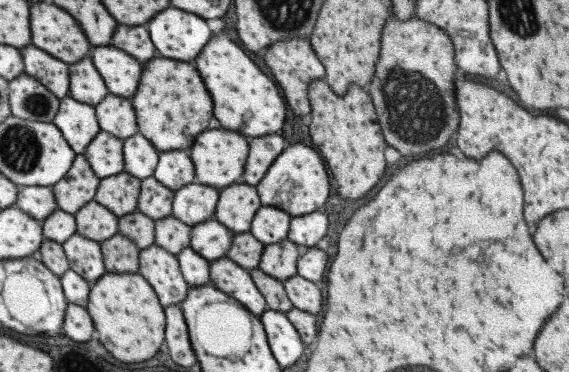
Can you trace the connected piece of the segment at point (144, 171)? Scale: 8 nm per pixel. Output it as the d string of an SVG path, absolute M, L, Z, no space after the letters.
M140 134L123 139L122 154L123 172L140 180L150 177L154 173L158 151Z

